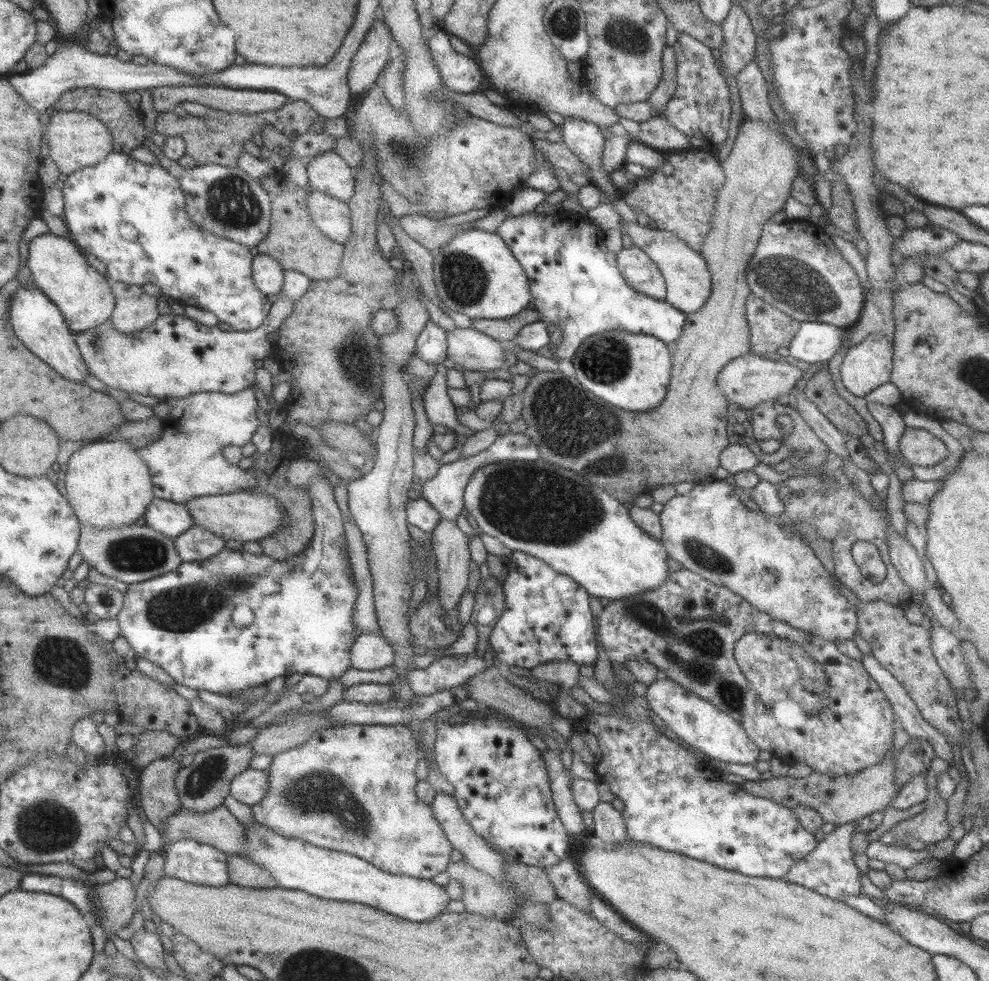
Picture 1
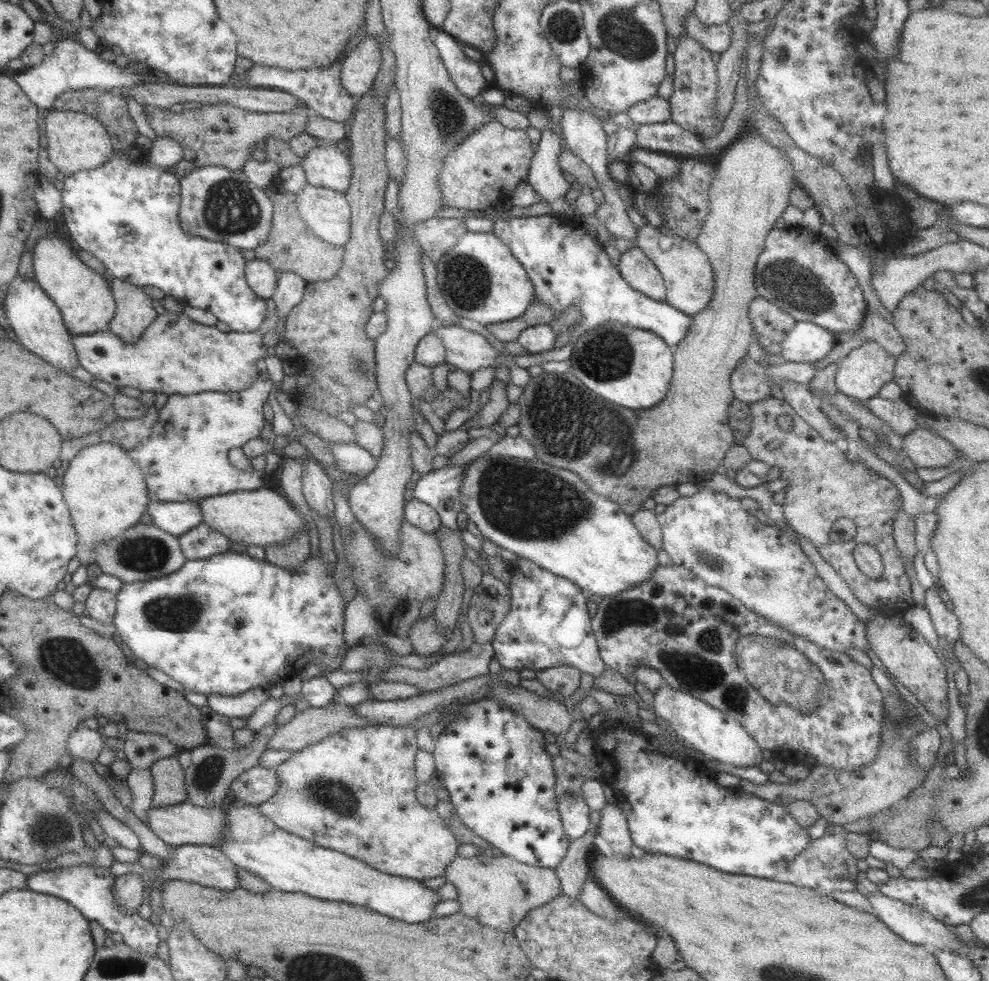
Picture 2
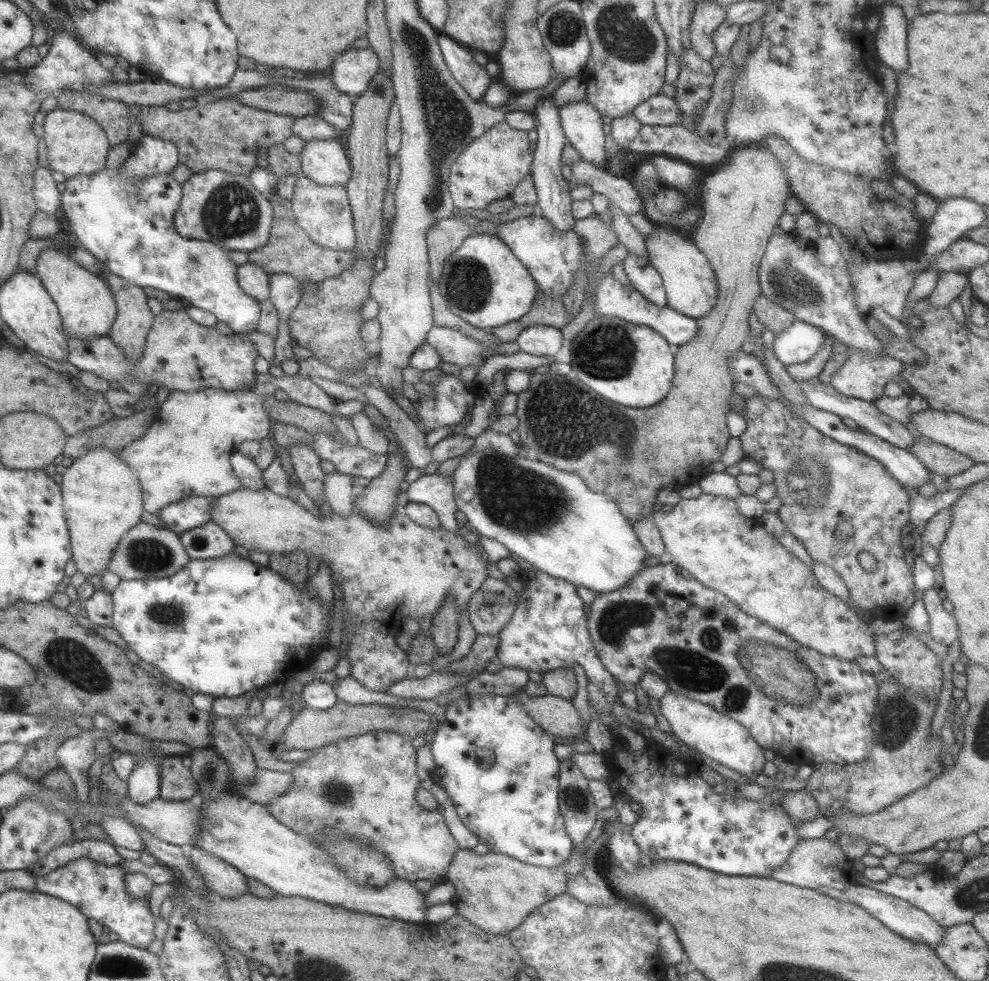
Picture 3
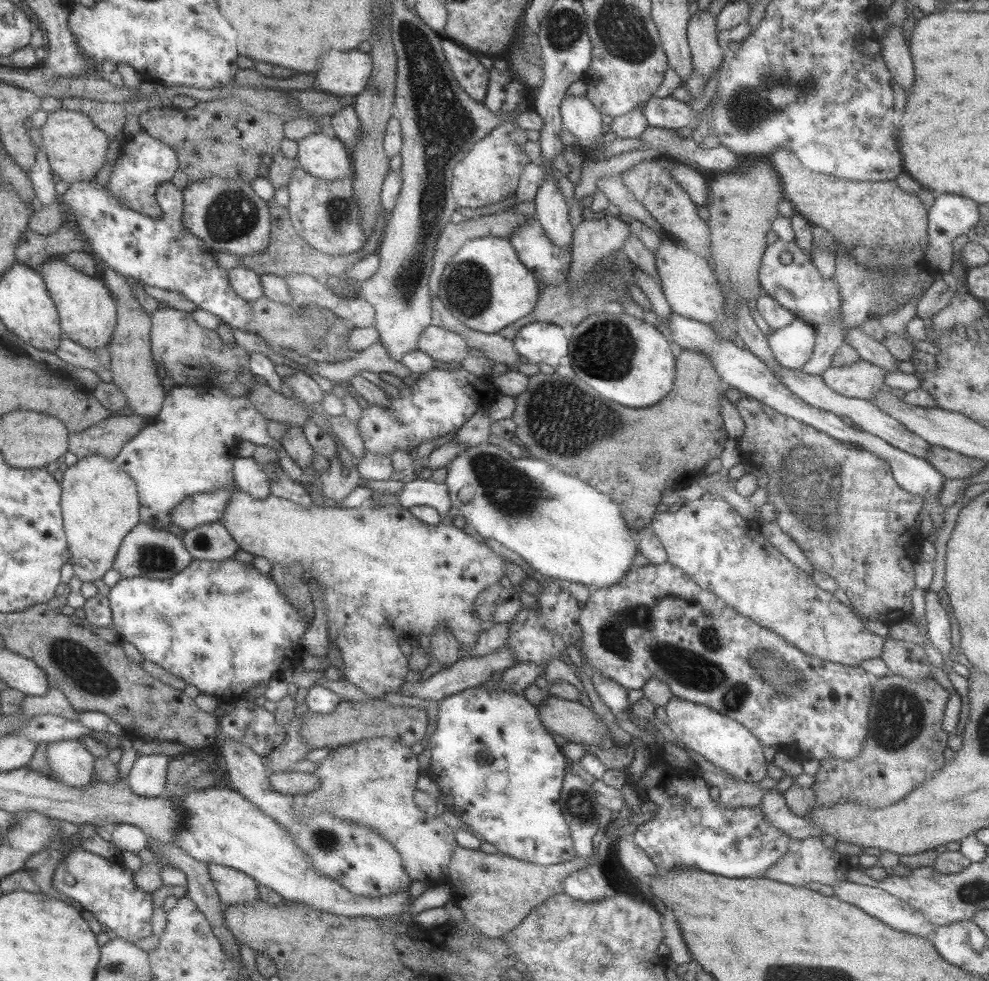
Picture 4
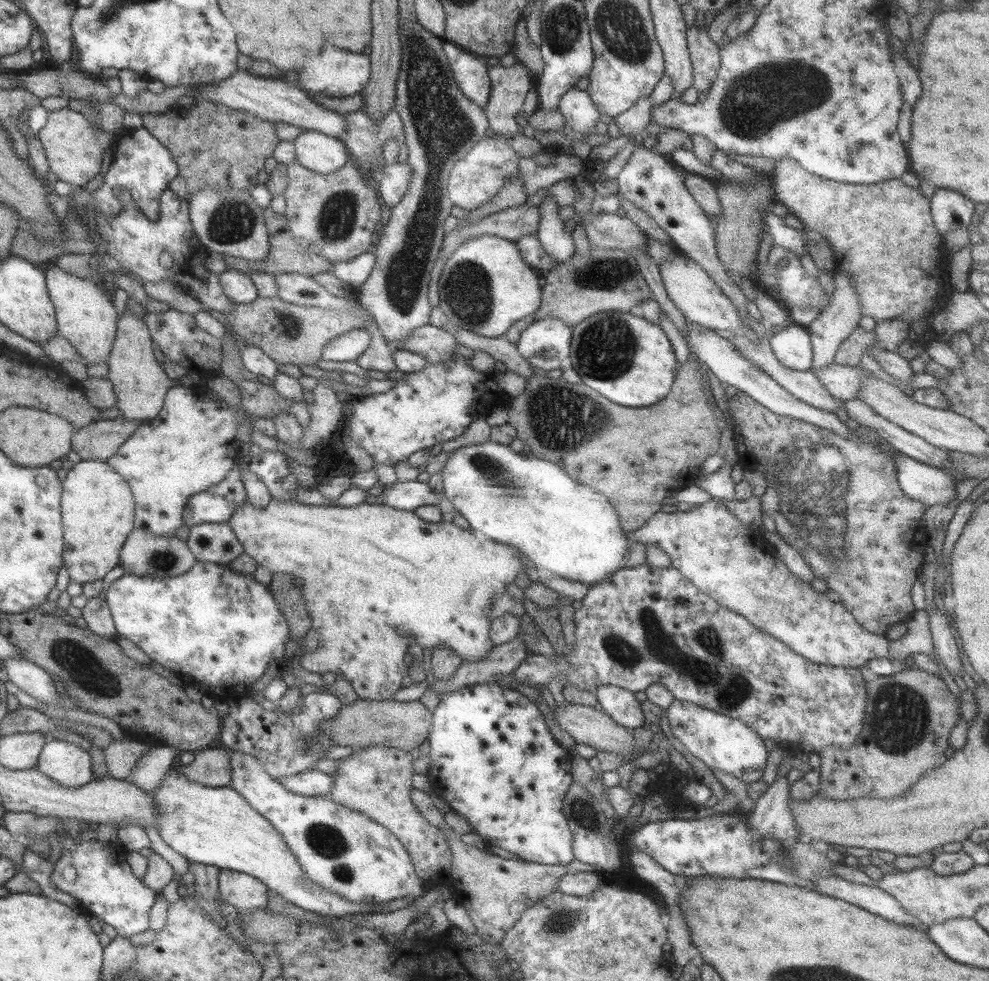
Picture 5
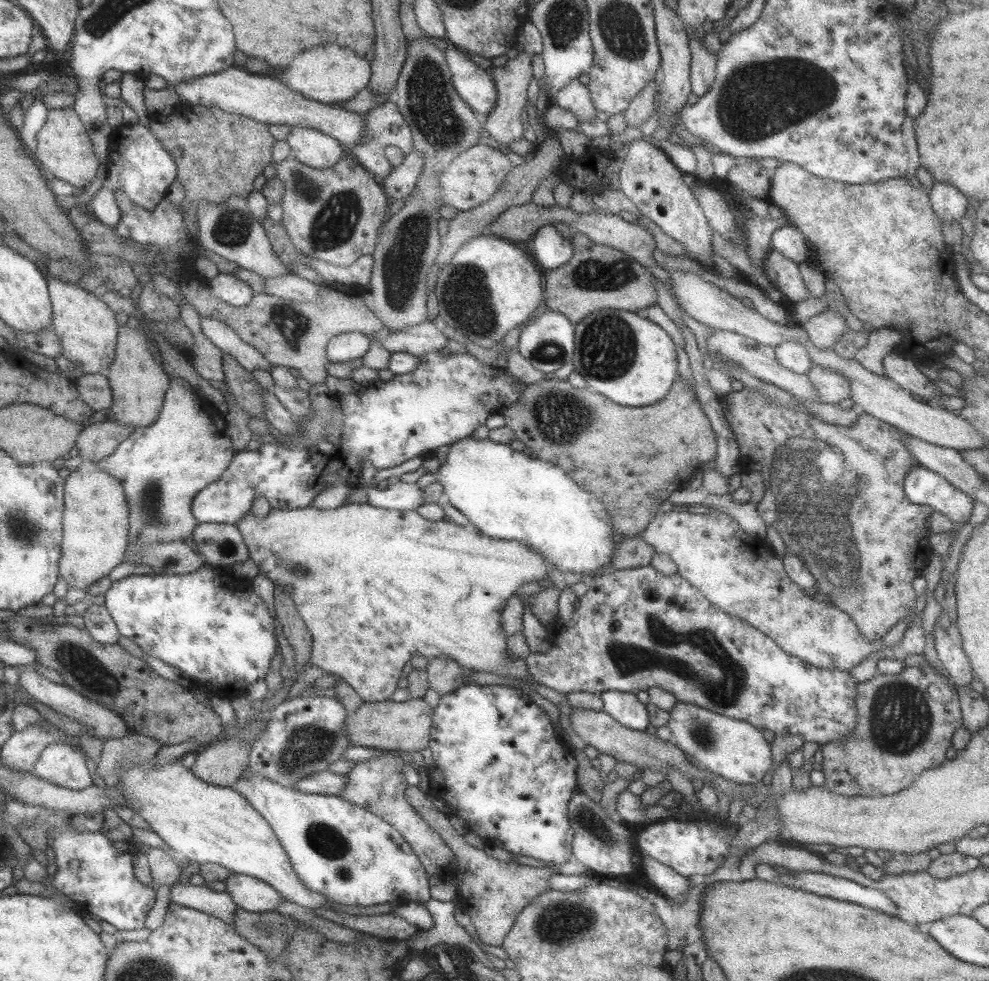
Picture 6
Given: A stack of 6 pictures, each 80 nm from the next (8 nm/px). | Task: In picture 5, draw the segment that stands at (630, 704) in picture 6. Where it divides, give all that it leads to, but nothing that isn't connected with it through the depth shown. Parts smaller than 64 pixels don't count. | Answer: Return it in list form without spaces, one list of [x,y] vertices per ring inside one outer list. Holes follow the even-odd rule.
[[[599,684],[593,692],[598,701],[599,709],[609,716],[613,722],[627,730],[645,724],[644,716],[632,692],[610,684]]]

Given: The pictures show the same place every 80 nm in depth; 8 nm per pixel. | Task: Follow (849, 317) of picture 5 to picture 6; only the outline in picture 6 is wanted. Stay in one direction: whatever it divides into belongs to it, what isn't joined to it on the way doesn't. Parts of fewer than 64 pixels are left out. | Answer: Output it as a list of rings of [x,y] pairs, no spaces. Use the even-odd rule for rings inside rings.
[[[827,308],[799,325],[819,350],[831,350],[837,339],[849,329],[843,316]]]

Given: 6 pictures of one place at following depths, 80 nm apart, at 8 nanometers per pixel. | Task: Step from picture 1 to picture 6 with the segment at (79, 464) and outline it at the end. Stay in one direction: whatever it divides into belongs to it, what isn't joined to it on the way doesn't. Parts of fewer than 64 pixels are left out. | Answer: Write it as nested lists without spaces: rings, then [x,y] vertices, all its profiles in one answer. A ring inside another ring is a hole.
[[[85,460],[64,480],[63,504],[59,578],[84,591],[122,562],[128,546],[128,504],[119,481]]]

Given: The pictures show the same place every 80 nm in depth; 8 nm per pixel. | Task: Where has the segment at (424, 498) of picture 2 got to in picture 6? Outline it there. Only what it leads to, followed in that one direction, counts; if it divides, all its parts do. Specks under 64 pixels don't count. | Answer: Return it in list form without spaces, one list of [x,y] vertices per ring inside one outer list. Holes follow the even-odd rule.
[[[398,481],[378,490],[376,486],[367,487],[367,504],[385,510],[411,511],[424,503],[422,488],[415,482]]]

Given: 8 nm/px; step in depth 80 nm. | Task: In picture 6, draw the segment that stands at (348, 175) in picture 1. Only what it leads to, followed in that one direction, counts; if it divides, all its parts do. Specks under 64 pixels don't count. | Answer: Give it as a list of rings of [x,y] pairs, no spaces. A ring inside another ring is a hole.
[[[293,126],[285,141],[292,150],[291,156],[311,168],[331,168],[347,153],[340,142],[319,135],[315,129]]]

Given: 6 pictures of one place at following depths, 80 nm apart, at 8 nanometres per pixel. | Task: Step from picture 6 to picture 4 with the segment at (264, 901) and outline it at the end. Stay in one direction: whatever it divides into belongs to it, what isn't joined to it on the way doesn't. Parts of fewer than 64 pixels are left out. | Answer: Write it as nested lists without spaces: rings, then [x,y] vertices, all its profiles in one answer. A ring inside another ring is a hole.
[[[206,864],[206,869],[222,904],[236,905],[259,899],[257,884],[250,876],[217,864]]]

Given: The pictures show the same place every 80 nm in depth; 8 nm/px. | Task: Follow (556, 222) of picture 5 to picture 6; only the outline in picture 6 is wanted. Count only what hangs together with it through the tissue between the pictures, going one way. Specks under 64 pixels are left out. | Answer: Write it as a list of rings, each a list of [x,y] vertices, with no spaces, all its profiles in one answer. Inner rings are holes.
[[[541,225],[532,239],[532,258],[546,270],[563,266],[573,256],[568,237],[561,236],[555,225]]]

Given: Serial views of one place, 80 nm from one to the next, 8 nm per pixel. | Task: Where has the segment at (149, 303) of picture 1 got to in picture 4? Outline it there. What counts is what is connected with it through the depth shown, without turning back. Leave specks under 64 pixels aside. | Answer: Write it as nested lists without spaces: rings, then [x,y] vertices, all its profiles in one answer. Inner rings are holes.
[[[106,266],[104,271],[102,282],[116,302],[116,325],[107,344],[110,352],[109,371],[113,377],[111,382],[125,395],[126,405],[133,410],[133,415],[153,418],[162,407],[165,392],[161,387],[162,374],[152,363],[149,313],[142,310],[131,294],[132,287],[141,288],[141,285],[125,280]]]

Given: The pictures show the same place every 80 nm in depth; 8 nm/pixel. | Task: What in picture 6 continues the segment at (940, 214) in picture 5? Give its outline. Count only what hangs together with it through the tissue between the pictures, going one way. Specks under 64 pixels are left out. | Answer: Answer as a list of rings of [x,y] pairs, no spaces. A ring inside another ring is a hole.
[[[933,183],[928,199],[931,208],[934,210],[939,220],[943,222],[958,221],[965,214],[969,202],[967,197],[959,194],[953,186],[949,184]]]

